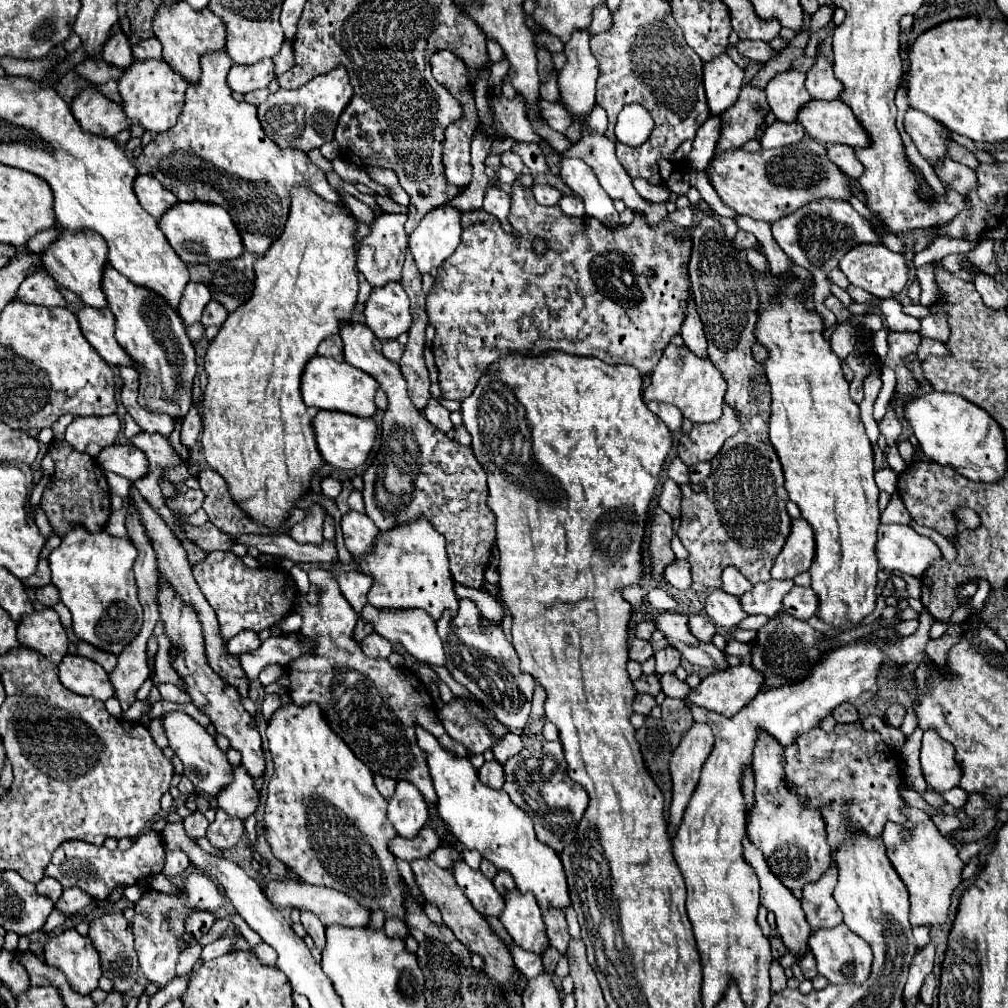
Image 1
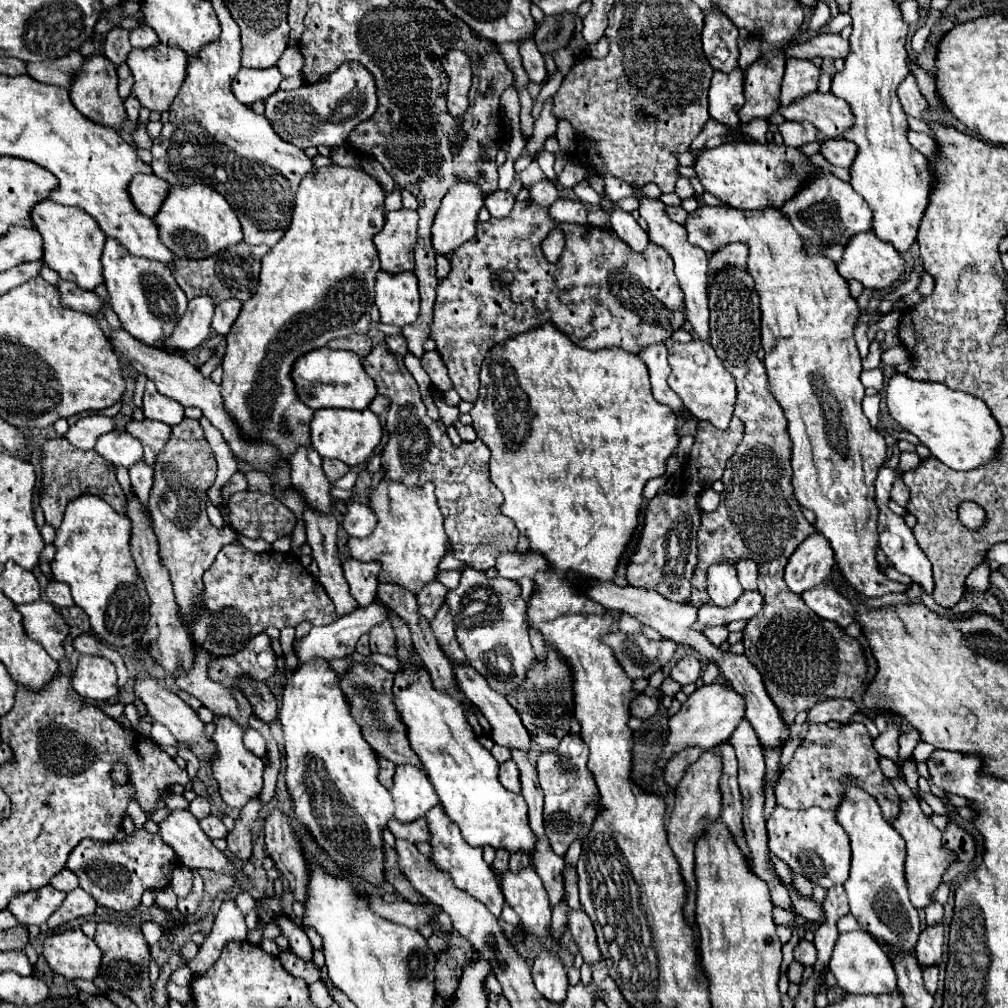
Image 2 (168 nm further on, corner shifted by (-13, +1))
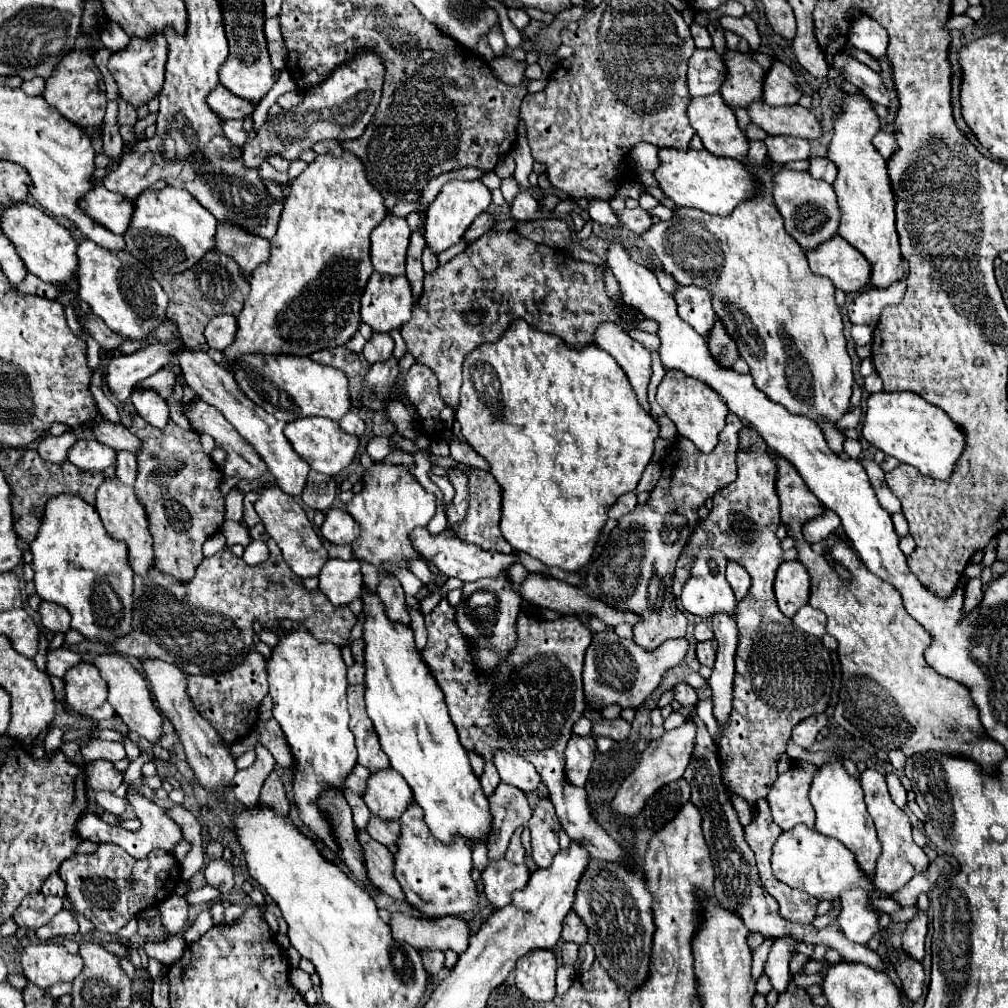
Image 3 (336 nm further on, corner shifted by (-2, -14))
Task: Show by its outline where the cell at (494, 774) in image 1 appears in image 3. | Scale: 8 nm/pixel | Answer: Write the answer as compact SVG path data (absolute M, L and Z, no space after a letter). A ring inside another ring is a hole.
M501 781L489 797L489 811L493 815L493 831L487 843L489 859L501 859L507 851L513 831L521 825L527 825L531 819L531 807L521 789Z

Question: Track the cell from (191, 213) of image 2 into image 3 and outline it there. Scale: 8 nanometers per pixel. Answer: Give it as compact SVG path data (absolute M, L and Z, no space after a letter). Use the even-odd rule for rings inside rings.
M147 189L133 201L131 223L123 235L127 251L157 273L181 273L213 249L217 219L185 189Z

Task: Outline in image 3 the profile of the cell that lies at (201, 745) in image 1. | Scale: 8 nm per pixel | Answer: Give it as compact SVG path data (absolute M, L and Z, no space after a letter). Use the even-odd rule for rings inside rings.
M103 653L97 655L93 665L97 665L101 677L105 679L107 687L109 687L109 703L113 705L117 717L135 733L139 733L143 739L147 741L159 741L161 737L161 713L157 711L149 687L147 687L147 679L121 655L113 655L113 653Z

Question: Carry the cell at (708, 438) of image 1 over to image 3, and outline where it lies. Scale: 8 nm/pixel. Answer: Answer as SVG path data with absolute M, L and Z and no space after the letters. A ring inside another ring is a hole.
M729 413L719 443L709 455L697 451L689 439L679 437L675 449L661 461L661 479L649 493L649 501L637 503L635 511L623 515L617 527L597 541L589 563L583 567L583 579L595 599L617 611L631 611L641 617L641 621L633 625L633 641L647 651L655 651L667 639L685 637L687 617L677 607L671 591L675 563L693 527L699 523L699 507L703 507L715 491L737 479L735 455L743 427L745 423Z

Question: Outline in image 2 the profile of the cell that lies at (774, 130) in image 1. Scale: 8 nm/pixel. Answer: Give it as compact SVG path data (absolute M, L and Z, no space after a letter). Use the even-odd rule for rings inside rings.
M784 122L778 126L784 144L800 148L804 144L810 144L818 138L818 130L810 122Z

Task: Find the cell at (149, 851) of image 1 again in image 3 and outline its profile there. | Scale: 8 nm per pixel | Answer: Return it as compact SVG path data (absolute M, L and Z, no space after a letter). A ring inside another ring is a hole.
M101 843L91 855L73 855L59 869L73 907L103 933L117 933L137 913L157 907L173 893L179 873L179 861L167 851L153 851L147 859L137 861L113 843Z

